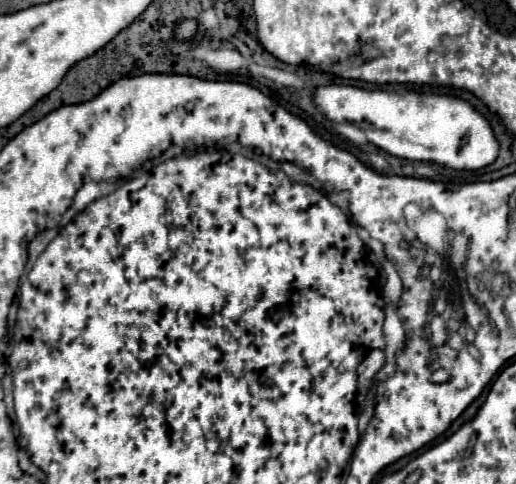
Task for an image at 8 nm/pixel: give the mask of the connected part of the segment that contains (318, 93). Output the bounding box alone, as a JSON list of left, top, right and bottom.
[312,85,498,171]

